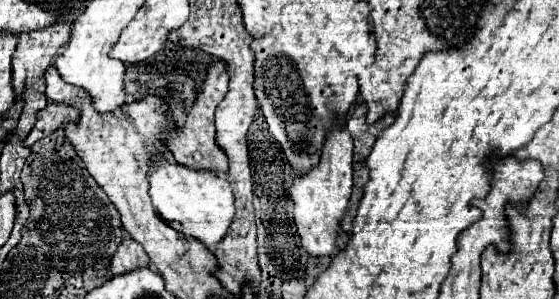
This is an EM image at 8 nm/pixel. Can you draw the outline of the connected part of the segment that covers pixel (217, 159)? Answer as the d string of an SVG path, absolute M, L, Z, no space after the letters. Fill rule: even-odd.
M214 60L208 66L206 80L196 88L196 100L192 108L186 114L186 124L182 128L176 128L172 134L168 134L166 144L168 150L174 154L174 160L182 166L194 168L194 170L212 170L212 172L228 172L228 158L216 144L216 130L214 130L214 110L222 102L222 98L228 92L228 72L224 62Z

